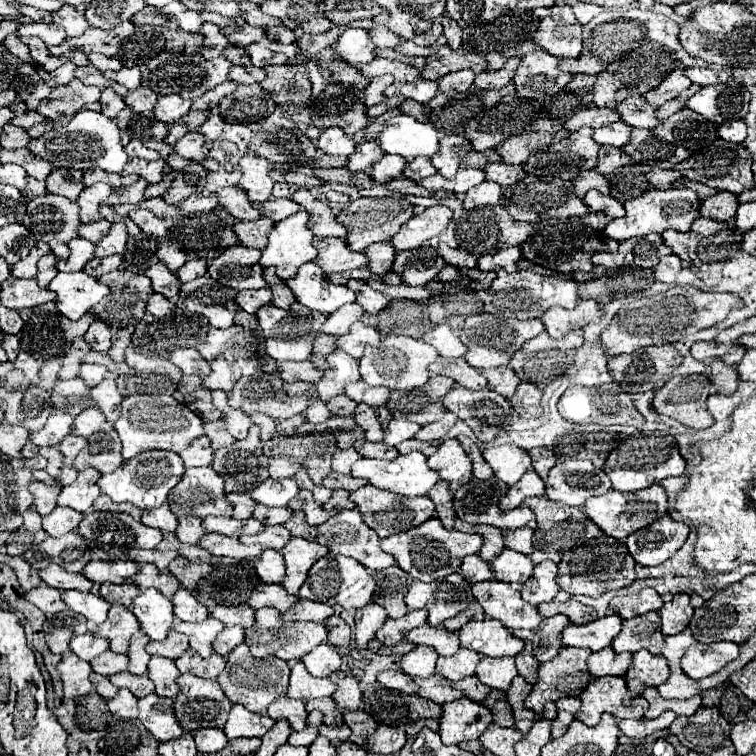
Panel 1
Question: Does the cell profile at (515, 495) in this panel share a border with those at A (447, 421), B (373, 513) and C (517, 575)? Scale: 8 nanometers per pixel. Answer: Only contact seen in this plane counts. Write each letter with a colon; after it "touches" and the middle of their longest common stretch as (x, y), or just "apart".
A: apart
B: apart
C: apart

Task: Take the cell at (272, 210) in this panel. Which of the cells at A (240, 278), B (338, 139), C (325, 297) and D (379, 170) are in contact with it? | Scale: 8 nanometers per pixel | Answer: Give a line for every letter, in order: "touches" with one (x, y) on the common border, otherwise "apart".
A: apart
B: apart
C: apart
D: apart

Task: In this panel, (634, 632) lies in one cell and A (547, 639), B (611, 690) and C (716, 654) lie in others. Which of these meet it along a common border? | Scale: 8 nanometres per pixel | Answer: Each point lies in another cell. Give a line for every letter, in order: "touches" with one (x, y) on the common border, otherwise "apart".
A: apart
B: apart
C: apart

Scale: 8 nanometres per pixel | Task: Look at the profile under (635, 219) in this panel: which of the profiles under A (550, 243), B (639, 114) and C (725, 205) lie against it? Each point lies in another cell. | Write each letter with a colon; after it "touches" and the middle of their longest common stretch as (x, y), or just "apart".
A: touches (609, 236)
B: apart
C: touches (700, 207)

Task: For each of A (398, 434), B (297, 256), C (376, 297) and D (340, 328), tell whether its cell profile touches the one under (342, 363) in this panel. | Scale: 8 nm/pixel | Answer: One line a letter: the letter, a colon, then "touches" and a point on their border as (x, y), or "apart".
A: apart
B: apart
C: apart
D: apart

